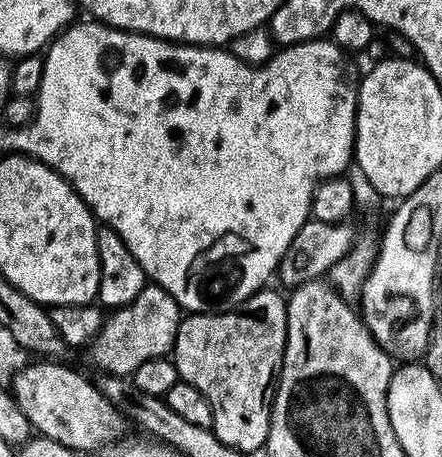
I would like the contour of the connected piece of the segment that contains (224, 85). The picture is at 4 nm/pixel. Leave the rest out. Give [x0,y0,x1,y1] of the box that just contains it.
[19,19,357,313]

